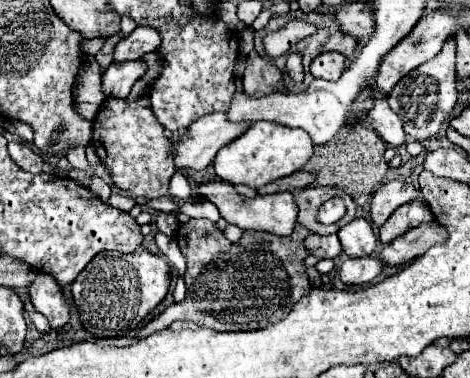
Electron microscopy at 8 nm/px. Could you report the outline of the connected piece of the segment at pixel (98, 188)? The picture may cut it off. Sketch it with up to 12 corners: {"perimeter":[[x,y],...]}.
{"perimeter":[[98,176],[92,178],[90,190],[108,200],[112,196],[112,188],[104,184]]}

